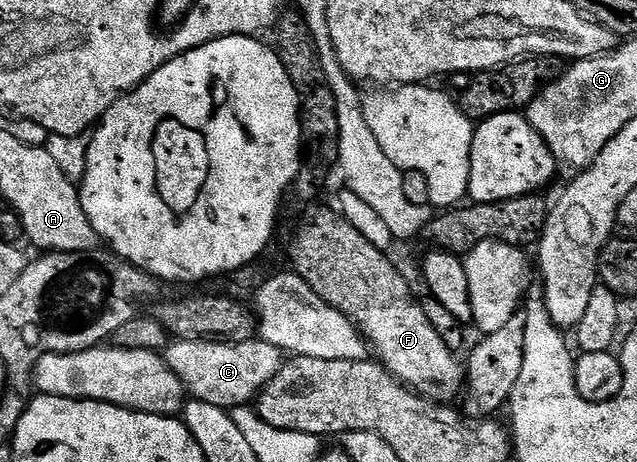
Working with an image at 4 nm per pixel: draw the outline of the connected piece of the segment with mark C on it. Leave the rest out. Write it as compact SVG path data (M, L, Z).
M258 338L240 344L175 340L168 343L165 359L169 370L181 378L190 399L230 410L250 405L258 397L285 363L285 354L277 346Z

